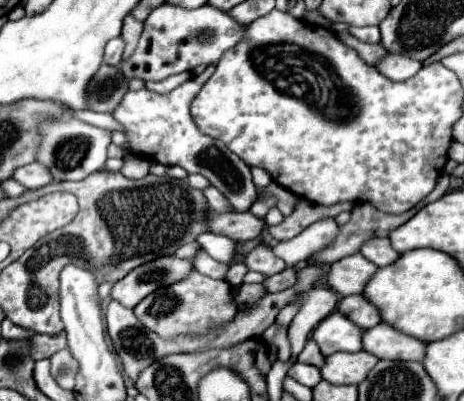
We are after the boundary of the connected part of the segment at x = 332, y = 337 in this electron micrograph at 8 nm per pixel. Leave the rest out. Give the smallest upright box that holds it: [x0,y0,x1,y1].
[313,313,363,357]

